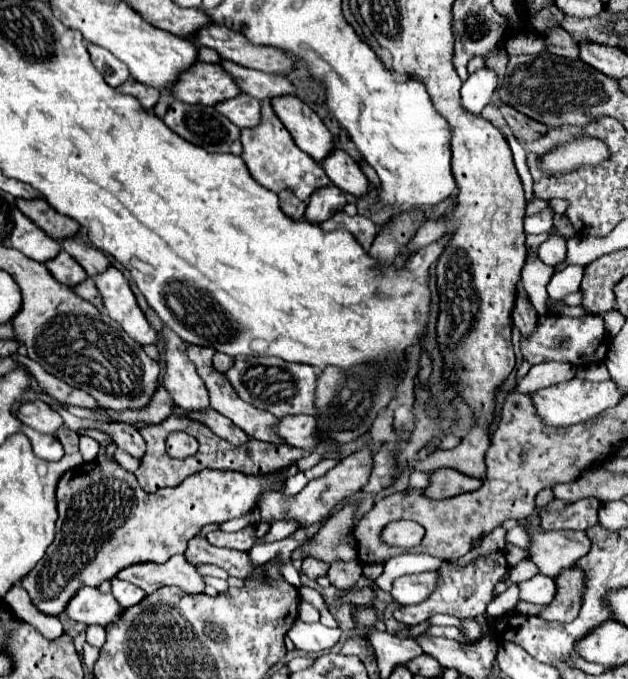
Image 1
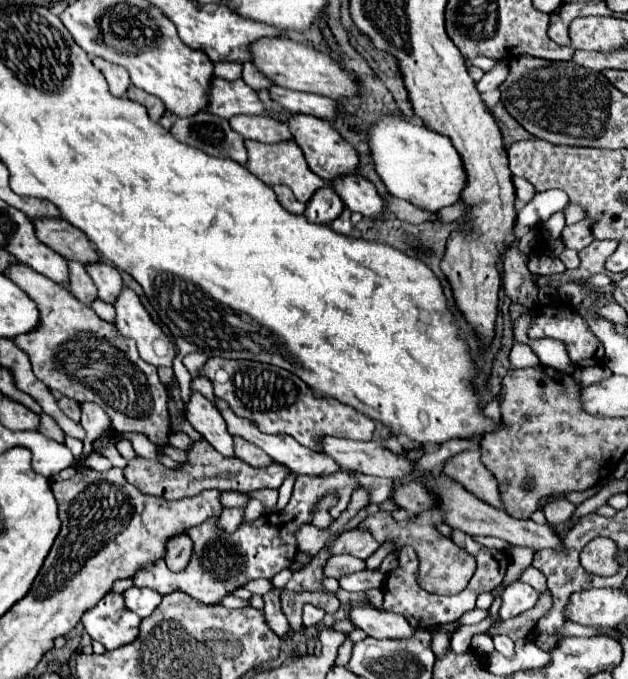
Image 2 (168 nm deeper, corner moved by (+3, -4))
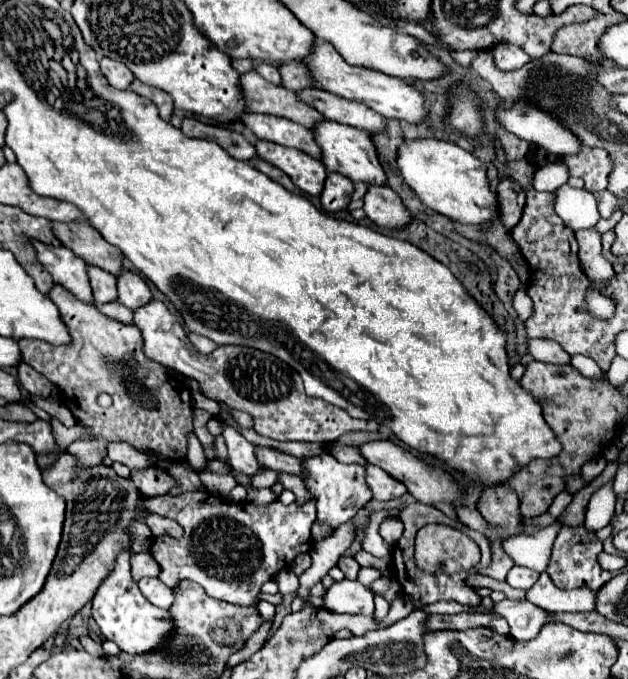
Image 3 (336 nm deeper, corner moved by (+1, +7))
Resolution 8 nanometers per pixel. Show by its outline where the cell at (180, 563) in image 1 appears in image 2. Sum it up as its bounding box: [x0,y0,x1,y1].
[134,471,356,605]

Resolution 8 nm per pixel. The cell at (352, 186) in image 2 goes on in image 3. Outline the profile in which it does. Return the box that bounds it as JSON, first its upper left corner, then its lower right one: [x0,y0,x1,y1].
[364,186,412,228]

